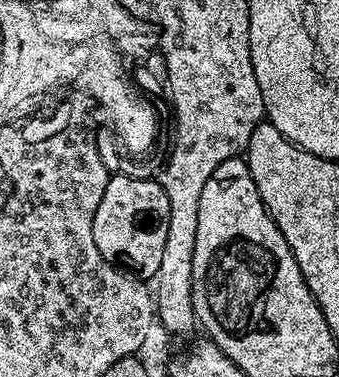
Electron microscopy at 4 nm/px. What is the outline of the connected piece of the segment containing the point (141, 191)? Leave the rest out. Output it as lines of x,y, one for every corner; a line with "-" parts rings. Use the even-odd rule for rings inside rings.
116,173
107,179
105,196
101,196
101,204
97,204
97,212
93,216
93,240
106,262
144,280
151,280
154,279
157,268
161,268
165,236
169,232
169,196
165,196
162,181
155,179
154,182
151,178
134,178
131,174
123,173

